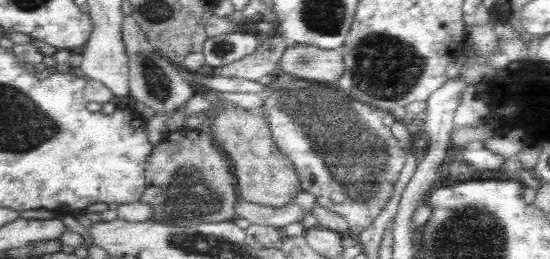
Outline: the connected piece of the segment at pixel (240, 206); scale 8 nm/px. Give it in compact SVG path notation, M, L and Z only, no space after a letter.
M239 198L235 204L235 217L246 218L250 221L250 224L257 224L258 226L282 228L302 220L306 215L308 215L307 212L295 202L290 202L280 208L274 208L254 204Z

